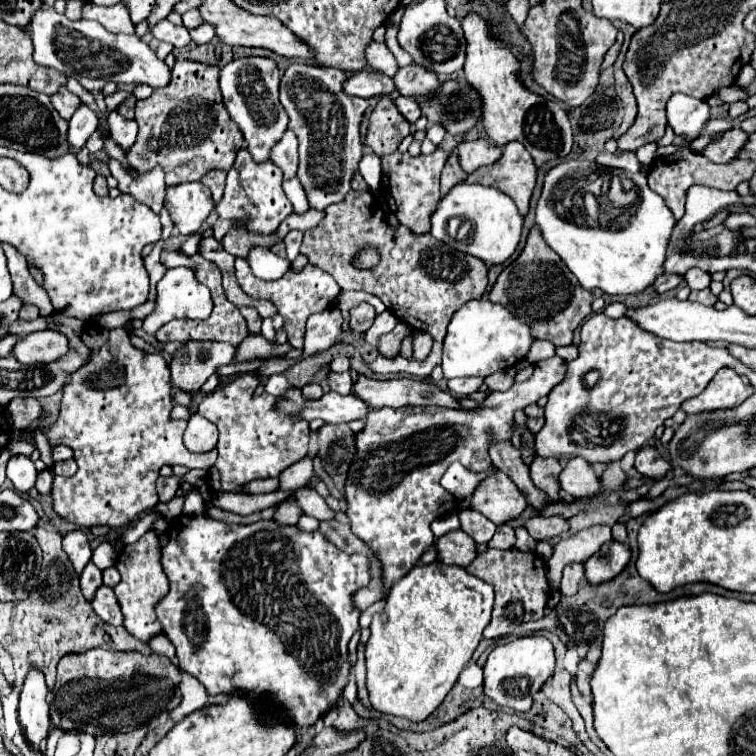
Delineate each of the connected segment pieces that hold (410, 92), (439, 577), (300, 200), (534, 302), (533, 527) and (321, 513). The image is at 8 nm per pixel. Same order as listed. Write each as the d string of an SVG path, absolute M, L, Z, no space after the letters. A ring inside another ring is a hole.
M419 65L401 67L393 81L403 97L433 97L433 93L439 93L441 87L437 75L427 69L421 69Z
M441 561L417 565L393 583L383 615L375 615L371 621L371 637L365 645L371 705L381 713L407 717L411 721L425 721L443 703L459 673L471 661L471 655L481 641L481 633L491 621L493 599L491 585L479 581L475 575L469 575L463 567L443 565Z
M291 177L291 179L283 181L283 191L287 193L287 197L289 197L295 213L303 213L303 211L309 209L307 195L305 195L305 191L303 191L303 187L301 187L301 183L299 183L297 177Z
M539 227L531 229L523 253L501 271L501 275L497 277L495 285L489 291L489 299L493 303L507 305L507 309L511 309L515 317L531 325L531 331L535 333L537 339L547 339L555 347L571 345L575 329L583 323L585 317L593 313L591 303L599 295L603 295L601 289L587 291L579 285L579 281L575 281L575 275L567 269L567 265L563 265L559 255L545 243ZM535 237L539 239L539 245L535 245Z
M533 517L525 523L525 529L529 535L537 541L545 541L551 537L559 537L565 531L569 531L569 521L563 517Z
M299 489L295 491L295 495L291 499L297 499L297 503L301 505L301 509L305 511L305 515L317 517L319 521L327 521L327 519L335 519L335 511L329 509L329 505L325 503L323 497L319 497L319 493L315 489Z

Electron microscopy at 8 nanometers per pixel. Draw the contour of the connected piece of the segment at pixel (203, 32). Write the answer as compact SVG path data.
M203 23L203 25L195 27L195 29L191 29L189 33L191 33L193 41L195 41L197 45L201 45L201 43L209 43L209 41L215 37L215 27L213 27L211 23Z

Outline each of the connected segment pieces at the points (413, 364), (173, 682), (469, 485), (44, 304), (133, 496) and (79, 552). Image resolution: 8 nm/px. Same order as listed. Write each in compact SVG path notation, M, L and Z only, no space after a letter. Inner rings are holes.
M349 191L341 203L327 207L321 223L315 225L313 229L305 231L305 237L301 243L301 253L309 259L311 265L317 265L319 269L331 273L341 289L363 289L367 293L377 295L399 321L405 321L415 331L427 331L433 337L433 341L435 341L433 349L431 349L429 357L423 361L417 361L417 359L407 361L400 355L393 359L387 359L379 355L375 361L367 364L373 372L379 374L403 373L415 375L415 377L427 377L441 363L443 339L445 339L447 325L449 325L453 313L457 309L461 309L467 301L481 299L481 295L487 289L487 265L483 261L475 259L473 255L465 255L461 251L455 251L453 247L447 247L445 243L435 241L431 235L415 235L403 225L393 229L391 223L385 219L385 213L381 213L381 207L375 201L375 197L371 193L365 193L365 191ZM363 245L375 245L377 251L381 253L381 263L373 269L367 269L367 271L355 269L351 263L357 249Z
M91 649L87 653L63 657L57 665L57 683L53 689L51 701L51 723L65 731L83 731L89 735L105 735L117 731L131 731L145 727L151 719L159 717L163 711L171 711L181 703L179 683L181 671L169 661L165 655L141 655L141 653L123 653L123 651L107 651L107 649Z
M455 461L445 471L445 475L441 479L441 485L459 501L461 509L469 509L471 507L471 497L473 497L477 485L493 473L497 473L497 467L491 467L491 469L481 471L481 473L473 473L469 469L465 469L461 463Z
M7 247L3 249L7 253L9 259L9 275L13 279L13 293L23 301L23 303L31 303L35 307L39 307L39 315L41 317L51 317L53 315L53 305L49 301L49 295L43 287L39 287L25 263L25 257L15 249L15 247Z
M121 329L109 331L109 341L93 353L91 365L79 369L71 377L71 385L65 385L59 419L49 427L47 441L51 447L67 445L73 449L73 459L79 469L69 479L55 475L53 479L53 509L61 519L75 523L81 529L91 525L109 525L113 529L123 529L133 517L153 509L157 505L155 481L163 465L183 465L189 469L209 469L214 465L218 453L216 448L201 455L185 449L181 435L187 421L171 419L173 397L169 367L161 355L149 355L135 349Z
M71 531L71 533L67 533L63 537L63 551L67 553L69 561L73 563L77 575L81 575L81 571L89 563L89 553L91 553L87 535L83 531Z

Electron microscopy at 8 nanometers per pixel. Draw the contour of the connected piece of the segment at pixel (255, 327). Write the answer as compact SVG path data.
M241 305L239 311L241 311L241 315L245 317L245 321L247 321L247 325L249 325L249 331L251 331L251 333L257 333L257 331L261 329L261 317L259 317L257 309L255 309L255 307L247 307L247 305Z

